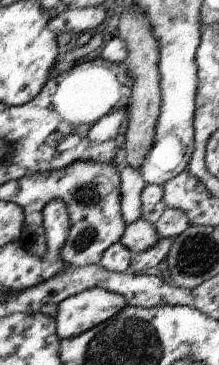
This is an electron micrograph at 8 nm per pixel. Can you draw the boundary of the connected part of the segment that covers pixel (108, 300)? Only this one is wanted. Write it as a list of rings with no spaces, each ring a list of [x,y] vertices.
[[[100,288],[84,290],[58,304],[55,326],[60,340],[70,339],[115,316],[128,304],[118,294]]]

